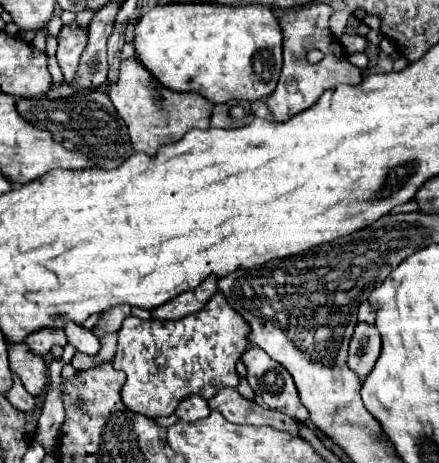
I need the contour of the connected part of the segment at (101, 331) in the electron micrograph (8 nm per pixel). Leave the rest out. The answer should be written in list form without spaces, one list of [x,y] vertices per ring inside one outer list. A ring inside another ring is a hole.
[[[119,305],[119,307],[111,307],[107,309],[99,323],[93,327],[93,333],[97,333],[97,337],[105,335],[105,333],[115,333],[119,327],[121,327],[121,321],[131,313],[131,307],[129,305]]]

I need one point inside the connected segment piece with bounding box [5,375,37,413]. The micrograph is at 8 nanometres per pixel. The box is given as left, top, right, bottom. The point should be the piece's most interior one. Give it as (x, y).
(19, 397)

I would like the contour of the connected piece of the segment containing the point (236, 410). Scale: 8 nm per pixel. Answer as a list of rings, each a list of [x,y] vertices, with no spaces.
[[[223,387],[217,397],[209,399],[209,409],[219,411],[227,421],[237,425],[269,425],[291,435],[299,435],[299,421],[273,409],[259,407],[255,401],[249,401],[239,395],[235,387]]]

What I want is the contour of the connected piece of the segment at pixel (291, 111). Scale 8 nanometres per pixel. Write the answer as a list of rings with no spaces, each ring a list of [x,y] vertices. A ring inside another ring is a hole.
[[[305,5],[297,9],[289,9],[281,15],[279,23],[283,29],[283,69],[277,83],[277,89],[265,97],[269,111],[273,113],[275,121],[287,121],[293,115],[305,111],[307,107],[315,105],[323,91],[337,87],[339,83],[359,85],[361,71],[347,61],[347,53],[337,37],[329,31],[329,17],[333,9],[329,5]],[[311,49],[319,49],[323,59],[317,65],[311,65],[305,55]]]

